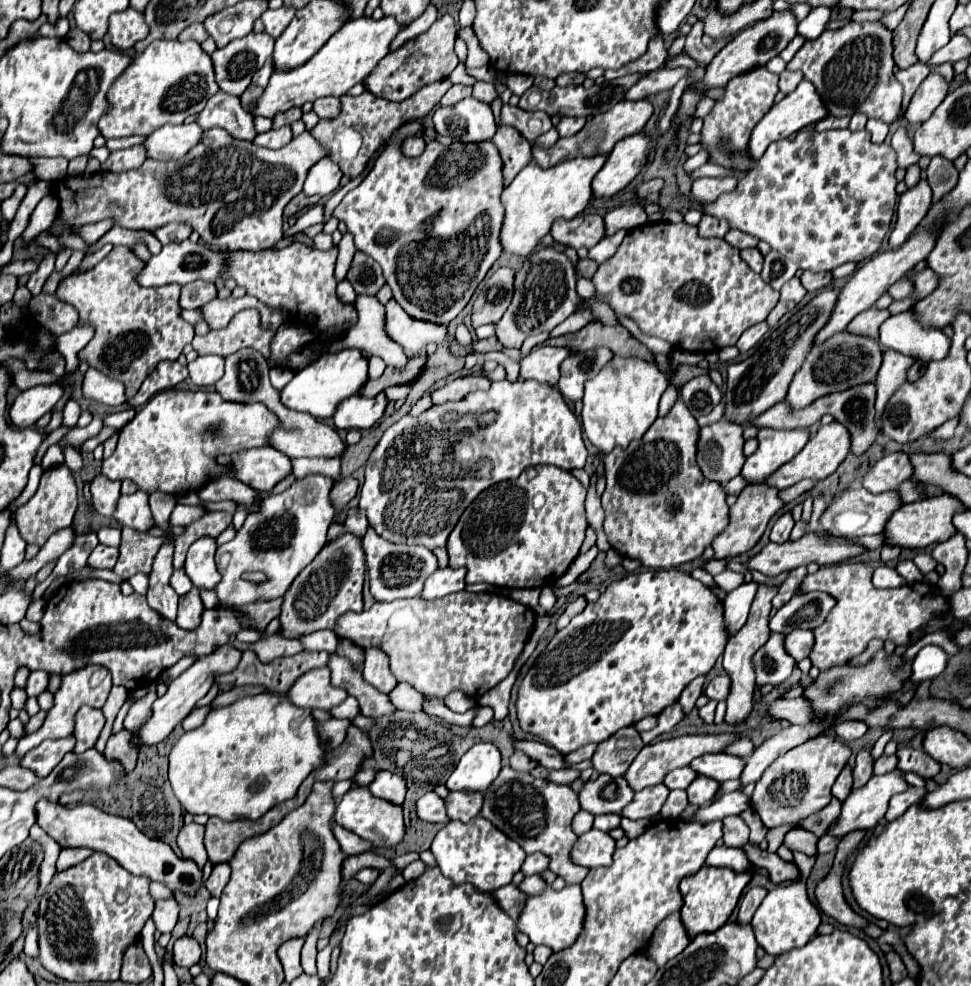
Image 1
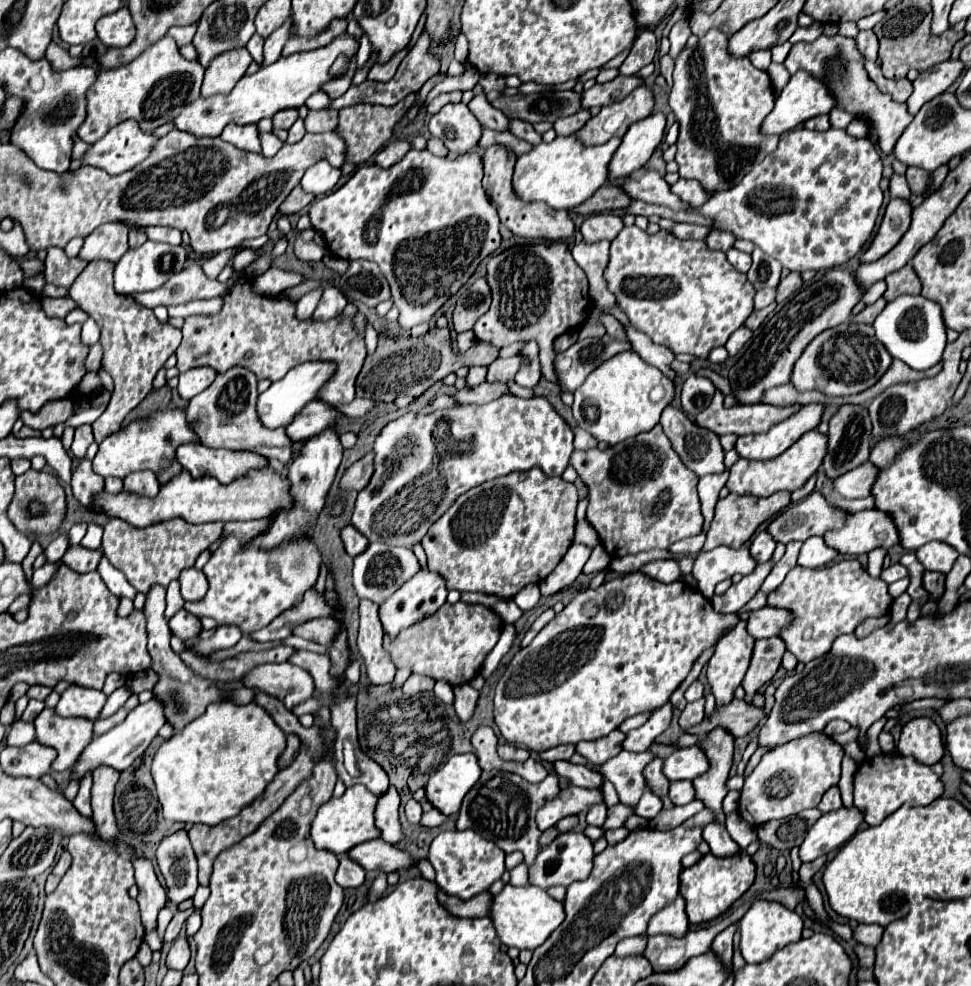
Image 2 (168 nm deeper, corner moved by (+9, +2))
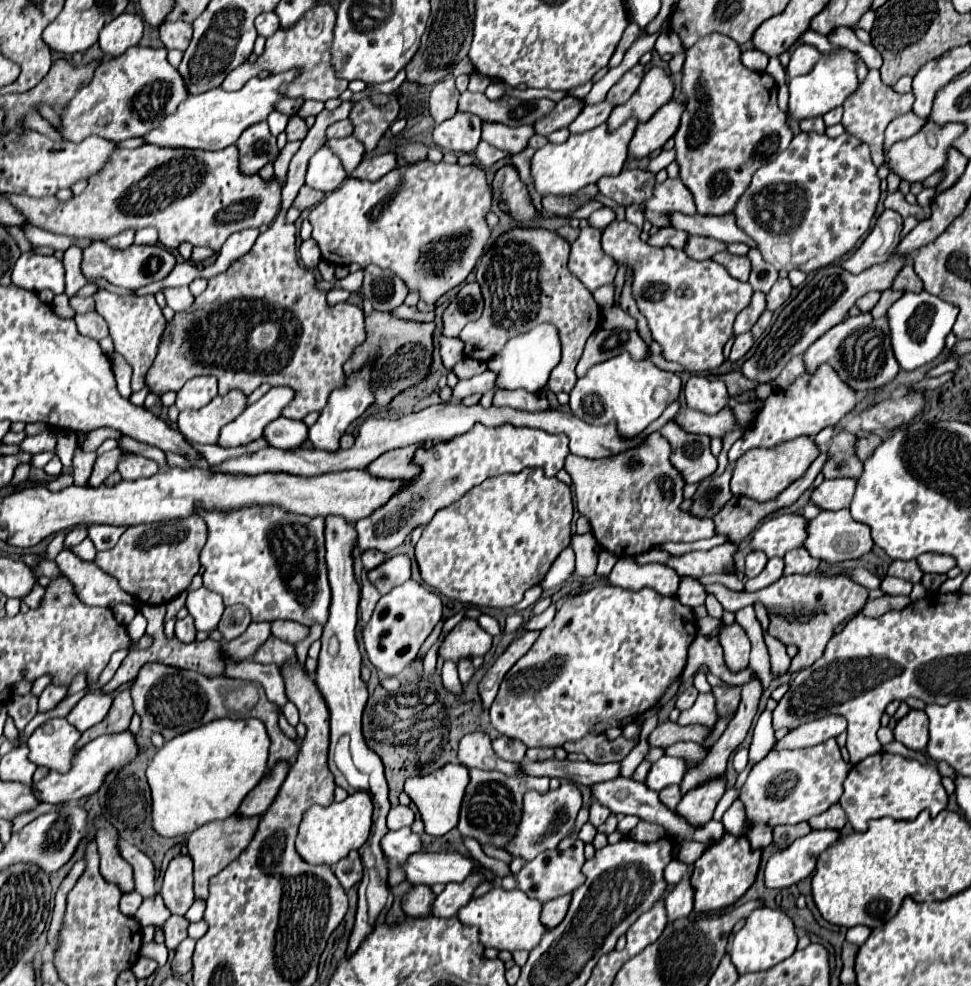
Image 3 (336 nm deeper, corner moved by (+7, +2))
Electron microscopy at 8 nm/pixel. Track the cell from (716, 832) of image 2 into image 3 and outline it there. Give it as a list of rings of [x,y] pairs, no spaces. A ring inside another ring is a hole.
[[[619,777],[619,779],[611,779],[611,781],[605,781],[605,783],[595,783],[591,785],[591,795],[595,801],[599,801],[601,805],[605,805],[607,809],[611,809],[611,813],[623,813],[623,815],[637,815],[641,817],[643,821],[649,821],[649,823],[657,823],[661,827],[665,827],[665,831],[669,835],[673,835],[675,839],[695,839],[703,845],[713,845],[717,843],[723,835],[725,835],[725,829],[723,829],[723,823],[721,821],[707,821],[705,825],[701,827],[695,827],[691,823],[687,823],[687,819],[683,815],[677,815],[677,811],[665,807],[661,801],[659,801],[659,793],[645,787],[645,783],[639,783],[635,779],[625,779],[625,777]]]

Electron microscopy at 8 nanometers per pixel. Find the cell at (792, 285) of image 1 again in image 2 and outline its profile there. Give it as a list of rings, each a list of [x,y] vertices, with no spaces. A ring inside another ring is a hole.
[[[761,289],[755,293],[755,311],[767,307],[771,301],[775,301],[775,289]]]

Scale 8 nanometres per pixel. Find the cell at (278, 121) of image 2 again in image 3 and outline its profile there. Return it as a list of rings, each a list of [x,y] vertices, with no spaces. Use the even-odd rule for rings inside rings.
[[[291,115],[291,117],[289,117],[289,123],[287,123],[287,127],[285,127],[285,133],[287,133],[287,139],[289,139],[289,141],[305,139],[305,135],[307,135],[307,125],[305,125],[305,121],[303,121],[299,115]]]

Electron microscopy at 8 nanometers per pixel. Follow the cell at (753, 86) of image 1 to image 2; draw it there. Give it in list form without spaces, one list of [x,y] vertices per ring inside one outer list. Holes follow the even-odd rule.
[[[711,29],[693,49],[683,49],[675,61],[669,107],[679,121],[675,161],[679,175],[695,179],[713,195],[735,187],[747,171],[777,149],[777,135],[763,135],[761,123],[773,111],[773,85],[766,71],[755,69],[747,57],[727,53],[729,37]]]

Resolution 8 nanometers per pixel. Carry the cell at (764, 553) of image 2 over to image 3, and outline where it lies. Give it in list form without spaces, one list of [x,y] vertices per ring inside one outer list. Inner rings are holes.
[[[751,551],[745,559],[745,575],[747,577],[755,577],[763,571],[767,563],[767,555],[763,555],[763,551]]]

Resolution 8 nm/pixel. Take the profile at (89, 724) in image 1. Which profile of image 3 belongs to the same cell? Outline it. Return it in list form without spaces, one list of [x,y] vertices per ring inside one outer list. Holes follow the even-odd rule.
[[[49,719],[43,725],[39,725],[27,741],[31,749],[29,759],[35,765],[45,765],[53,771],[67,773],[77,755],[79,737],[81,731],[71,727],[67,719]]]

